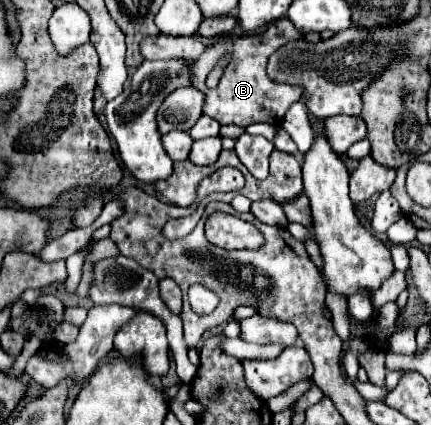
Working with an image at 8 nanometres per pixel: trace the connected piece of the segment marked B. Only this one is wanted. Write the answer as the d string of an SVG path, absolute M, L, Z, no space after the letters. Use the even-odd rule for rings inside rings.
M288 17L278 19L276 23L272 23L270 27L266 27L266 31L258 31L254 35L242 35L236 39L226 39L226 41L216 41L210 43L210 51L206 51L206 55L202 55L202 59L198 59L192 65L192 85L204 93L204 105L202 105L202 113L214 117L220 125L240 125L240 127L248 127L252 123L272 123L278 125L286 113L286 109L300 99L302 89L300 87L290 87L290 85L282 85L282 83L274 83L272 79L268 79L266 75L266 61L270 57L272 51L276 51L278 47L282 47L282 43L294 41L306 37L306 41L318 41L320 35L318 33L308 33L302 35L302 31L296 29L294 23L290 23ZM230 53L232 61L224 67L224 73L218 81L216 87L206 87L206 77L208 73L216 67L218 59Z

